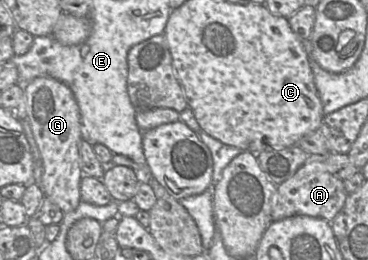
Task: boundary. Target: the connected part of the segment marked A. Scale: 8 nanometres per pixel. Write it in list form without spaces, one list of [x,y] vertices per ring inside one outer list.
[[[308,159],[296,173],[277,185],[272,199],[271,218],[279,221],[295,215],[321,218],[331,222],[343,208],[348,193],[343,180],[332,175],[324,159]]]

